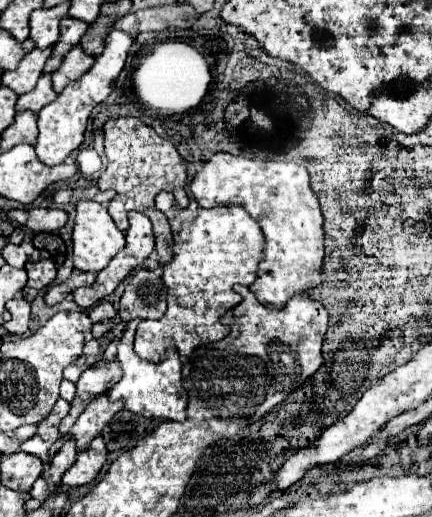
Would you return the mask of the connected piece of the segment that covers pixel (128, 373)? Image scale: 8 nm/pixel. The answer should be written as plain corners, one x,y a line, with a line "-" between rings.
132,320
128,324
128,330
124,334
124,338
120,340
120,346
118,346
118,360
122,364
122,380
112,388
108,390
108,398
112,402
116,400
124,400
124,408
134,412
134,414
140,414
140,416
146,416
146,418
156,418
156,420
184,420
186,418
186,402
188,402
188,394
182,386
182,376
180,376
180,370
182,370
182,362
180,362
180,356
176,350
168,350
166,352
166,360
162,360
160,364
154,364
150,360
142,360
132,344
134,344
134,332
136,332
136,324
138,320

